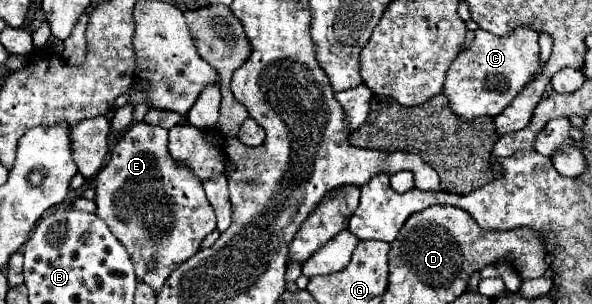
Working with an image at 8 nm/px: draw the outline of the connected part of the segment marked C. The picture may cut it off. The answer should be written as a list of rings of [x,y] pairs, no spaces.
[[[525,25],[515,27],[515,31],[503,37],[477,29],[473,43],[457,55],[445,77],[443,95],[447,97],[451,111],[459,119],[477,119],[483,115],[497,117],[503,113],[503,109],[517,97],[517,93],[541,67],[537,39],[539,31]]]

